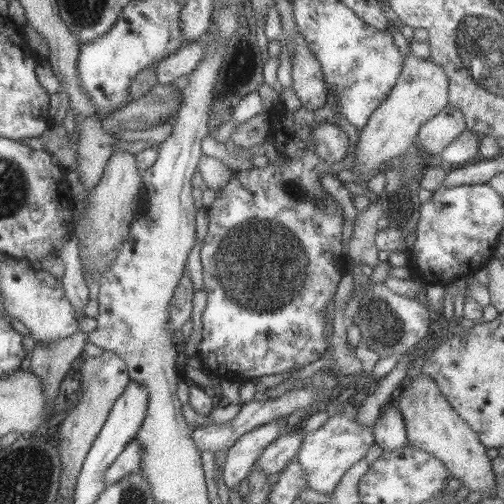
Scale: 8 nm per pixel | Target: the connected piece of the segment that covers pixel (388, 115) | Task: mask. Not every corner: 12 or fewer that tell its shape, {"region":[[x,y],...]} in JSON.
{"region":[[411,52],[360,129],[351,174],[415,144],[447,105],[444,69]]}

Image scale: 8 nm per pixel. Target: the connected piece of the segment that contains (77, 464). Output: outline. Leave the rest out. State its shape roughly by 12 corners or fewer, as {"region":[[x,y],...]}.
{"region":[[102,350],[79,369],[81,398],[57,428],[58,496],[76,479],[117,396],[131,381]]}

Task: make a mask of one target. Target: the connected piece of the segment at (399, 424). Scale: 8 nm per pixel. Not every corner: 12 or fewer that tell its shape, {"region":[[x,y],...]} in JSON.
{"region":[[383,406],[374,444],[397,453],[408,444],[402,415]]}

